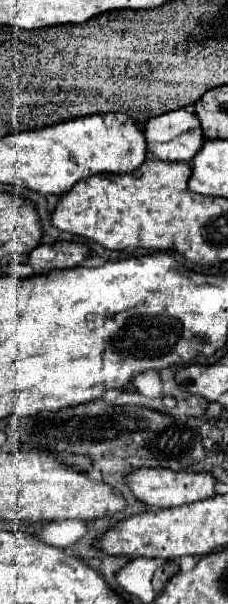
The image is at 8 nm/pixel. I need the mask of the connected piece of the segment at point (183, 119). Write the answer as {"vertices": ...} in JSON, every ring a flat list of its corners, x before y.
{"vertices":[[177,109,145,123,147,153,161,161,191,161,203,145,201,125,189,109]]}

